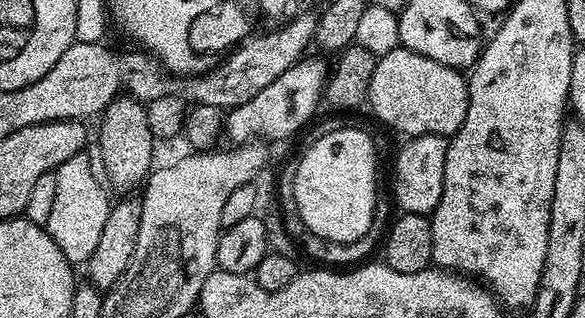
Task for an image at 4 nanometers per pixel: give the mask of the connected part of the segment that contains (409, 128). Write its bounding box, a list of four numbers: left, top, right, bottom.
[367,47,467,139]

